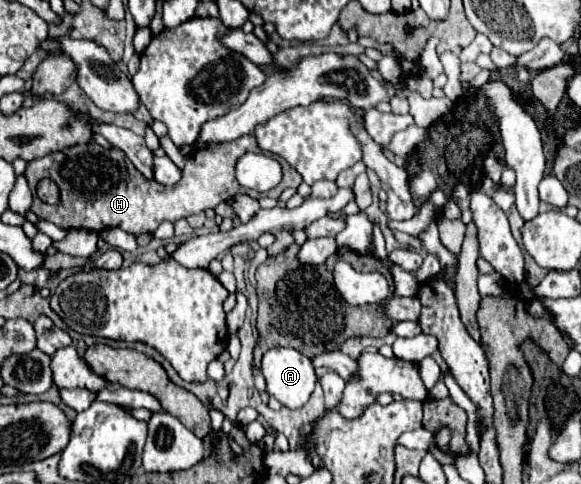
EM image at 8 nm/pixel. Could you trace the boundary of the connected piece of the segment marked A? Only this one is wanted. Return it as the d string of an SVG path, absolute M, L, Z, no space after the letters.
M270 348L268 352L264 352L262 356L262 374L266 378L266 390L270 396L274 396L280 404L284 404L286 408L302 408L316 384L316 374L314 374L314 366L310 362L310 358L306 358L304 354L296 352L294 348Z

